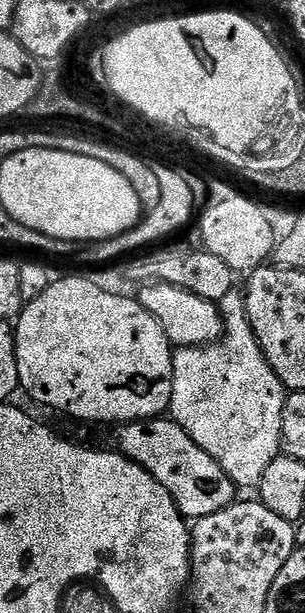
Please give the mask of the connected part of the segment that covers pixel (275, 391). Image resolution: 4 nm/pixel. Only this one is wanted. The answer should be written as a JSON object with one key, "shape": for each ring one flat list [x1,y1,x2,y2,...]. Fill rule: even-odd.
{"shape":[[234,291,228,293,219,302,219,308,221,321,225,325,225,332,221,334,221,338,218,341,213,341,210,345,186,345,174,352,173,394,169,404,169,413,172,420,177,421,179,427,183,427,183,431,187,431,187,435,191,435,191,439,195,439,195,443,199,443,199,447,203,447,203,451,207,451,207,455,211,455,211,459,215,459,215,463,219,463,219,467,223,467,223,471,227,471,227,475,236,483,238,490,245,491,245,489,250,489,250,491,253,491,256,490,258,483,263,479,263,471,267,471,267,467,271,467,271,463,277,457,282,456,281,432,283,431,283,407,285,406,287,390,285,384,279,379,279,375,275,375,275,371,267,363,267,359,261,350,261,344,258,343,255,331,247,319,244,292]]}

